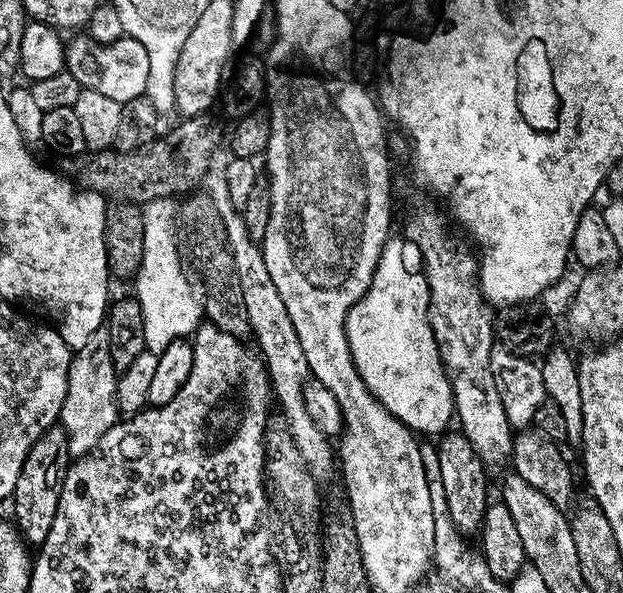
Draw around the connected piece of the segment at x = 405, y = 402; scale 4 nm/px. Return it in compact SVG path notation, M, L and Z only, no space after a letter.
M396 237L386 240L364 297L360 297L360 301L352 305L346 315L346 340L364 385L381 401L384 409L388 409L390 415L395 415L405 427L419 436L438 437L451 426L450 419L455 418L453 389L430 328L430 290L426 272L420 269L418 248L413 242L406 240L405 243Z

